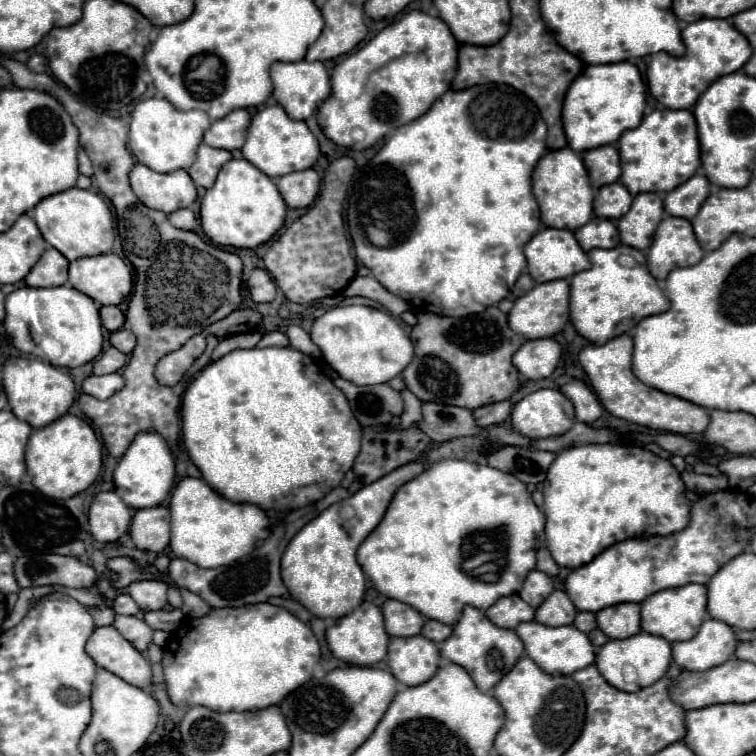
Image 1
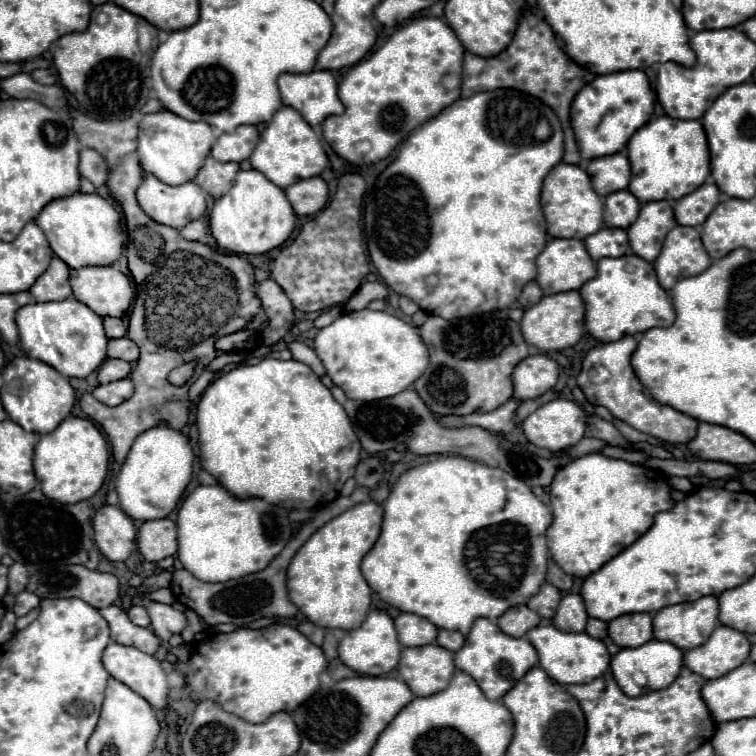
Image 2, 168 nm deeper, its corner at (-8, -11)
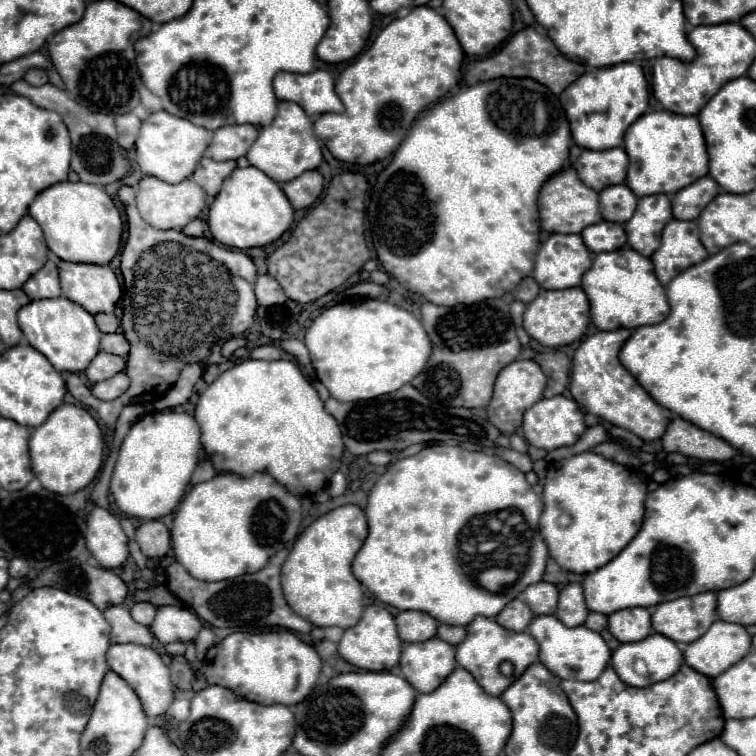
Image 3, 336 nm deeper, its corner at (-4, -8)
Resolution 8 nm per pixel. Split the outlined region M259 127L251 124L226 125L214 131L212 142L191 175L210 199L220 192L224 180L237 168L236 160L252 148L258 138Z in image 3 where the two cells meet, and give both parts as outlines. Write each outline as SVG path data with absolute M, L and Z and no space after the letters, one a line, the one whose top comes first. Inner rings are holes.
M251 124L226 125L214 131L212 142L206 149L214 161L237 160L252 148L258 138L259 127Z
M208 157L202 158L197 169L191 175L192 181L200 185L210 199L220 192L224 180L237 168L236 160L214 161Z

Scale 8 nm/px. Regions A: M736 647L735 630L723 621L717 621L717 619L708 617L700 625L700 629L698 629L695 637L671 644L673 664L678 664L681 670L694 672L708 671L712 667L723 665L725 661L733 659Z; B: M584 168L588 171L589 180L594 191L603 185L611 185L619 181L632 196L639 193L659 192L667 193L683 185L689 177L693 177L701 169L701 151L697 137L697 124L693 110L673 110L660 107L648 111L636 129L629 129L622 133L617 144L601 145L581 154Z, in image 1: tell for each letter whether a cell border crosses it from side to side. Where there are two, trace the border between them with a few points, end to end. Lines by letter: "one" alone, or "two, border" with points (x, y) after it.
A: one
B: two, border (616, 145), (620, 166), (619, 180)

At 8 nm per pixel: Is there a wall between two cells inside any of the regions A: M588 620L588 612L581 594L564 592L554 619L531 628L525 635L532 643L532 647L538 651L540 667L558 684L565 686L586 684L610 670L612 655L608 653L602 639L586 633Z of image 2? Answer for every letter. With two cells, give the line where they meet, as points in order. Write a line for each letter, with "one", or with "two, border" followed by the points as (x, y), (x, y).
A: two, border (549, 622), (564, 631), (584, 631)

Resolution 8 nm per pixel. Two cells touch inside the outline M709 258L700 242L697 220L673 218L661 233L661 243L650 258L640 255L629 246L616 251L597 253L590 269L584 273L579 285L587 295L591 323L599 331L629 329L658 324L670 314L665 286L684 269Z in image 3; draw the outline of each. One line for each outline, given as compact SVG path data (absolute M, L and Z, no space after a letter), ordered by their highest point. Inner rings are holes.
M676 218L665 225L661 233L661 243L650 256L654 274L662 286L670 284L684 269L707 258L709 253L700 242L697 220L685 221Z
M629 246L595 254L579 286L589 301L591 323L599 331L621 328L633 331L645 325L658 324L670 314L665 286L654 274L652 261Z

